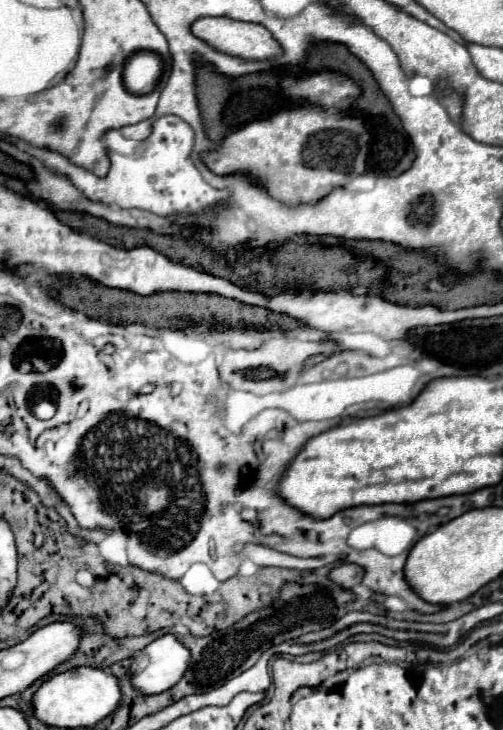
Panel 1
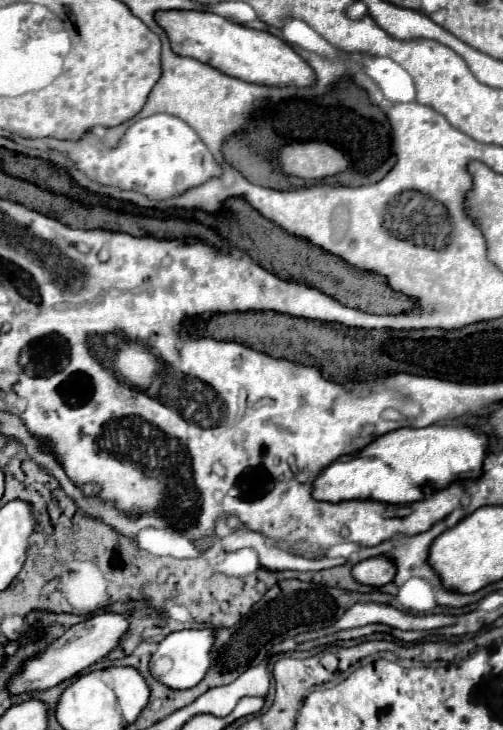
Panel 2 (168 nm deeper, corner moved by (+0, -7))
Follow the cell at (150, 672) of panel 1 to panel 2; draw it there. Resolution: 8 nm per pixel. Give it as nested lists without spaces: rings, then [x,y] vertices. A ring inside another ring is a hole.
[[[201,628],[201,630],[179,630],[169,634],[157,648],[157,652],[151,656],[151,674],[163,682],[169,688],[175,690],[185,690],[197,686],[203,678],[205,672],[211,668],[211,648],[215,640],[215,630],[211,628]]]

